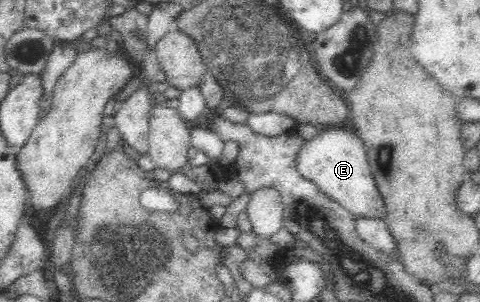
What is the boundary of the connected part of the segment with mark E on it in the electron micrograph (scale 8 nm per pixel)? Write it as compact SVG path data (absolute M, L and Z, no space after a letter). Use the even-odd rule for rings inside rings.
M342 126L322 127L321 132L314 134L311 139L306 140L304 145L300 147L300 151L295 155L295 168L298 175L314 182L323 194L340 203L340 205L352 212L352 215L366 215L380 219L383 216L382 196L375 186L374 178L367 162L365 145L355 131L347 131Z

